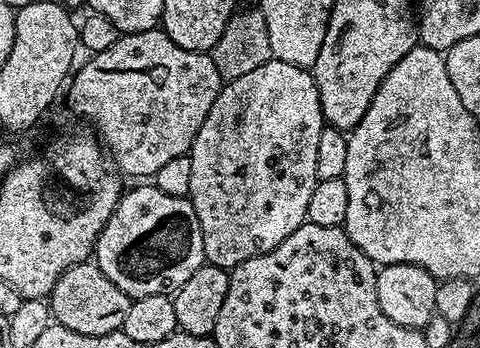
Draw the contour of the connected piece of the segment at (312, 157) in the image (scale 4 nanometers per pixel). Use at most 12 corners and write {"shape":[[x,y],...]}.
{"shape":[[272,58],[219,92],[189,152],[205,260],[307,222],[315,76]]}

